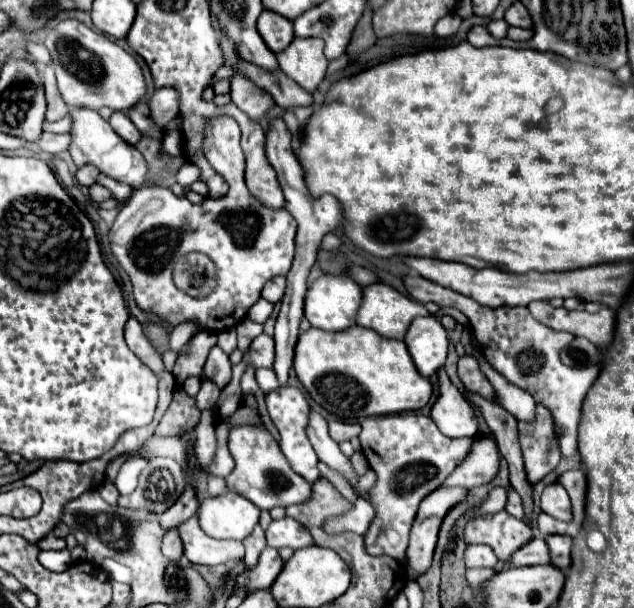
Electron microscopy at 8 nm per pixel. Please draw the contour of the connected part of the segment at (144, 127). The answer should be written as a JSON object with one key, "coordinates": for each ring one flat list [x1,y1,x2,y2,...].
{"coordinates":[[136,103,134,107,130,107,128,109,128,117,134,121,134,125,138,127,140,133,152,135,152,137,158,137,158,139,162,137,162,133,150,121,150,107,148,107,148,103]]}

